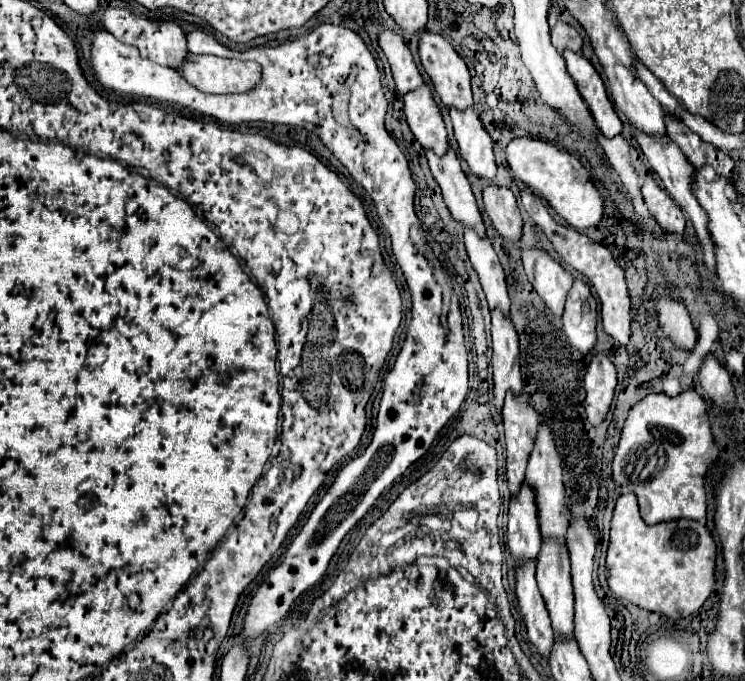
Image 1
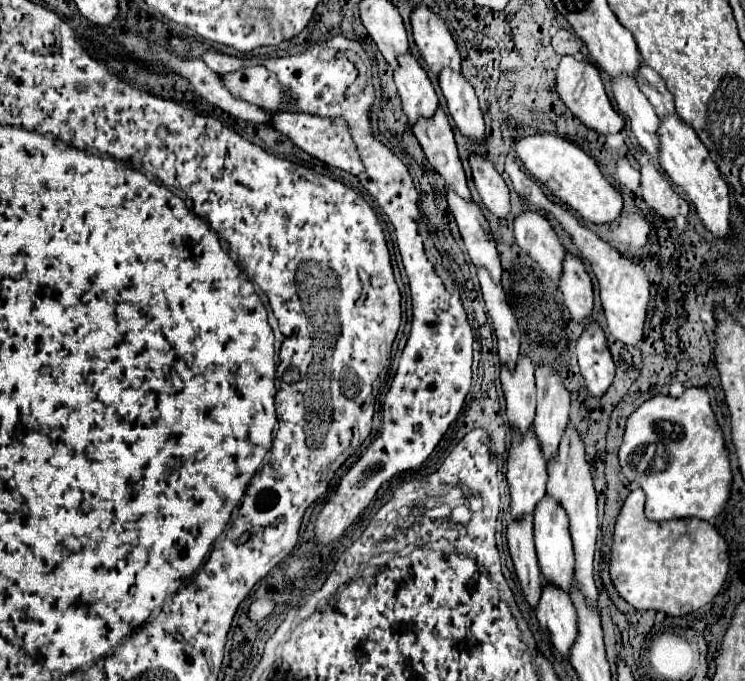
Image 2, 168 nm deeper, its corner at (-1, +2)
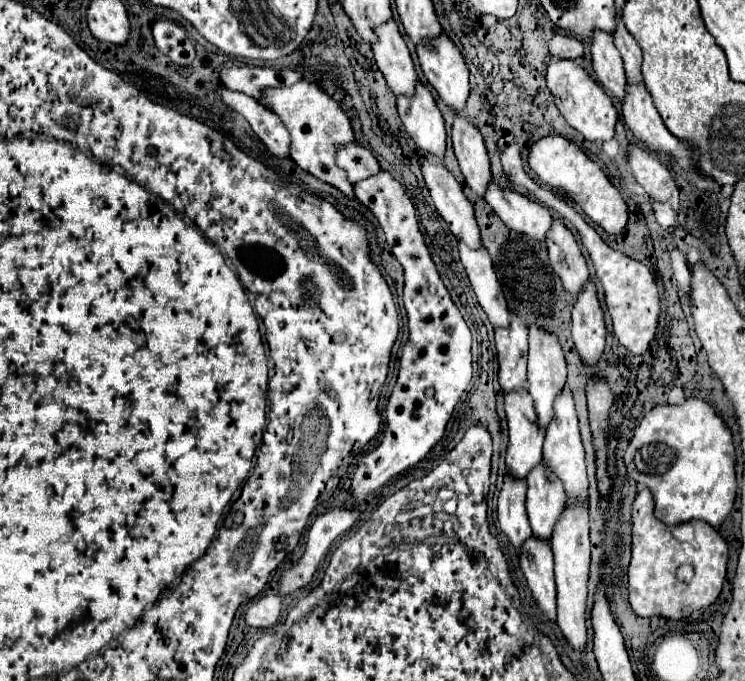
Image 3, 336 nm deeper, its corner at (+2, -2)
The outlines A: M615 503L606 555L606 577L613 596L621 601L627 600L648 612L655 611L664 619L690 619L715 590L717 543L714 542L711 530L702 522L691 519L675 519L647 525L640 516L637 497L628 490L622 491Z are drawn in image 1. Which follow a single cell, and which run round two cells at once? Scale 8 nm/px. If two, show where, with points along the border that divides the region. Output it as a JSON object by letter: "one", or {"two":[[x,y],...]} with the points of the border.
{"A":"one"}

